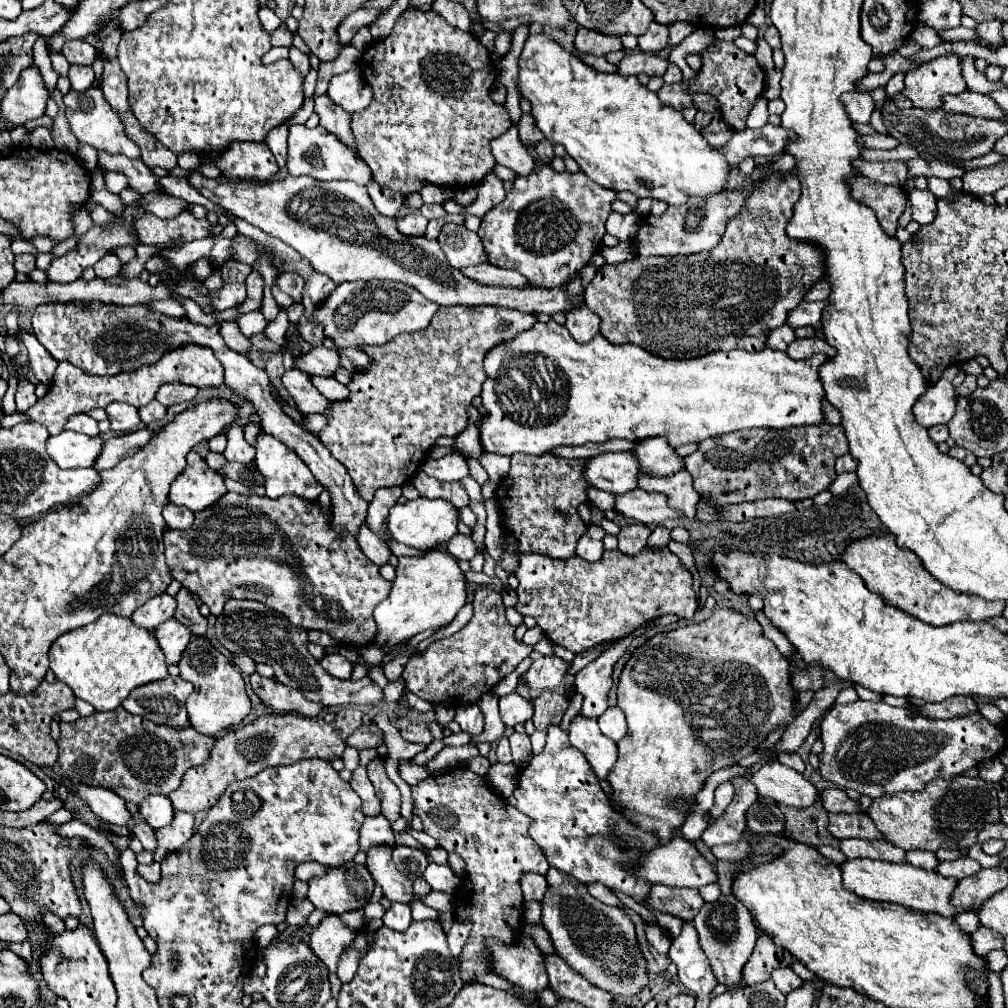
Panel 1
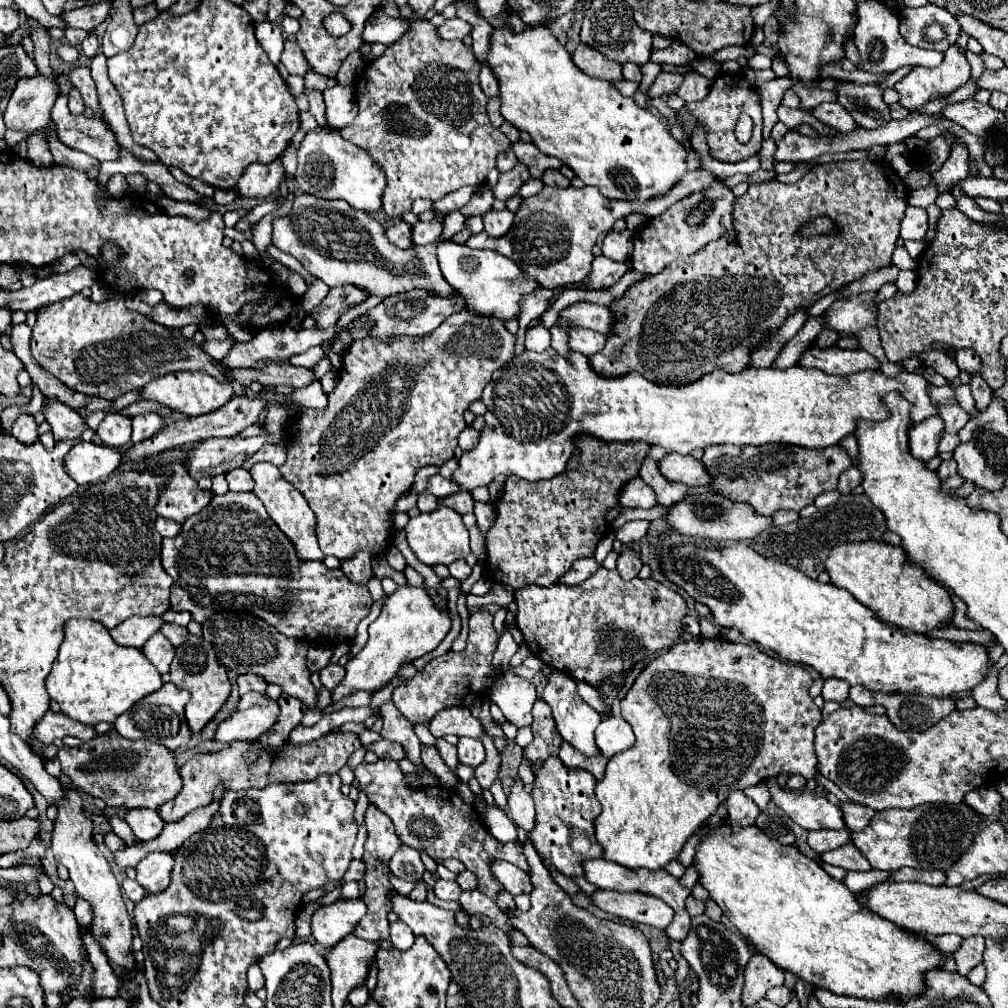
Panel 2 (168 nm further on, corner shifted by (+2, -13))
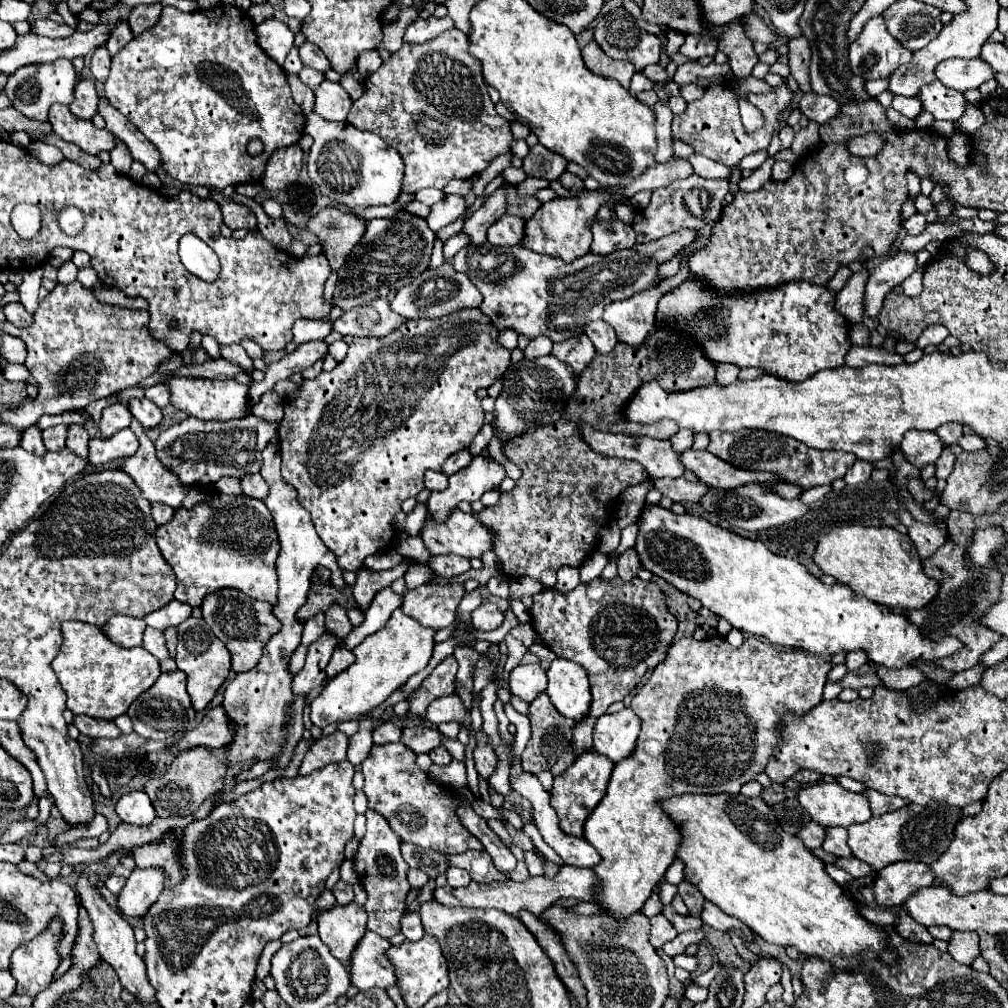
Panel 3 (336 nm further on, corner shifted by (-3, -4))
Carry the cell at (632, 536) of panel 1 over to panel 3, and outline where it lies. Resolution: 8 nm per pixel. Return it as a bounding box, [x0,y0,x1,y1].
[616,549,642,581]

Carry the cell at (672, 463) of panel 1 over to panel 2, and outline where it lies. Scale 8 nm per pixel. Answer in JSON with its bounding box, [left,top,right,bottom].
[659,452,711,486]

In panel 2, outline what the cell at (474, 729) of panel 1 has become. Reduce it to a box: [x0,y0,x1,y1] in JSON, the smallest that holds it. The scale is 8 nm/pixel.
[457,736,485,768]

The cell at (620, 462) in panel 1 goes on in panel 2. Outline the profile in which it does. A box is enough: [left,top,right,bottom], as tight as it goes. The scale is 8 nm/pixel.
[617,476,657,508]

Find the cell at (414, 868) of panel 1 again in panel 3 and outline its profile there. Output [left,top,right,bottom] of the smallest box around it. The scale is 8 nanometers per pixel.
[402,843,450,879]

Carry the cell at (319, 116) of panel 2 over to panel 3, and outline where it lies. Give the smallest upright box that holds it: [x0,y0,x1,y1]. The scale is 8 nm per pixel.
[298,67,324,89]

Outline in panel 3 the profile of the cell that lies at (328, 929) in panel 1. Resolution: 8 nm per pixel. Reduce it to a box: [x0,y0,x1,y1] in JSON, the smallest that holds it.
[350,931,396,989]

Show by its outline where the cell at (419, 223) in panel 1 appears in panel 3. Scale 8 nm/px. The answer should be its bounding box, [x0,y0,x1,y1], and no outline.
[428,195,466,231]

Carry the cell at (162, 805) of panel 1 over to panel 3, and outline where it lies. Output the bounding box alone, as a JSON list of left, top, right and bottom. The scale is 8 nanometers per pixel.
[116,791,156,825]

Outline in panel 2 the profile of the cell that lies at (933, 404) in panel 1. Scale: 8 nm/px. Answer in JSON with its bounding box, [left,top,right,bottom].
[909,416,943,460]

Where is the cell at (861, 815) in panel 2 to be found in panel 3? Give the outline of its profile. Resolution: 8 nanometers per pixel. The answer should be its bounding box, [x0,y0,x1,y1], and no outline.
[864,789,910,817]

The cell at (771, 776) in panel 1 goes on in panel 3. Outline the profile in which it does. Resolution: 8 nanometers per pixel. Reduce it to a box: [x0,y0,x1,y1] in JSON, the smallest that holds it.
[798,781,872,827]

